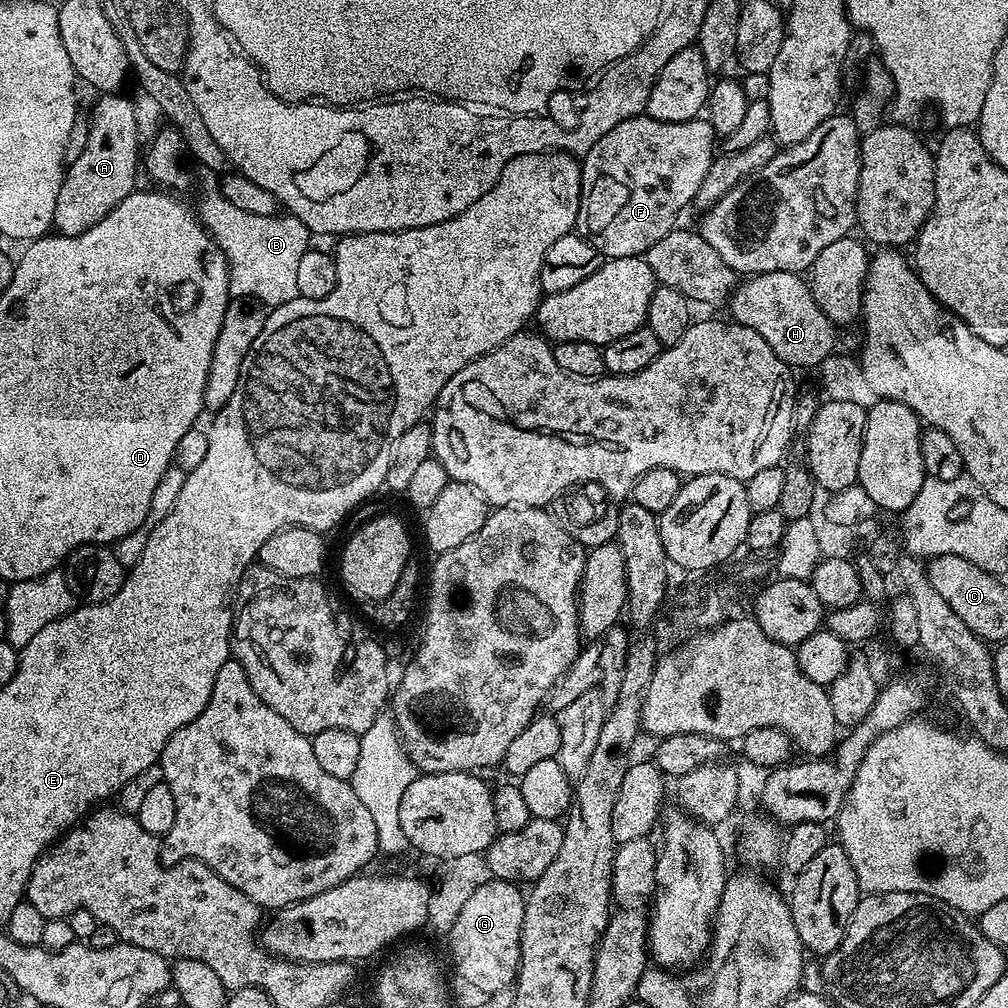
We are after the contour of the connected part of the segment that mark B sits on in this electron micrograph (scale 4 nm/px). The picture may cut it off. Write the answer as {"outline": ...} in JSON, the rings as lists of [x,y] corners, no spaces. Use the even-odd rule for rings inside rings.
{"outline":[[[204,174],[200,180],[200,197],[194,203],[194,211],[200,218],[205,230],[210,233],[212,240],[220,247],[226,262],[228,263],[228,295],[232,298],[247,298],[258,300],[265,306],[285,304],[298,297],[298,261],[302,254],[309,251],[310,233],[308,227],[296,216],[277,214],[263,216],[262,214],[249,214],[247,210],[241,210],[234,206],[220,193],[220,185],[217,177],[212,174]]]}

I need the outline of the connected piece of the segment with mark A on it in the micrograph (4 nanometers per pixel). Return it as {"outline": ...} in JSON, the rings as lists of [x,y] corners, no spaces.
{"outline":[[[104,94],[90,115],[86,146],[79,158],[67,165],[64,180],[58,190],[58,202],[52,219],[55,231],[62,236],[73,236],[90,230],[114,206],[130,193],[137,191],[136,167],[142,164],[140,128],[136,125],[136,108],[124,94]]]}

